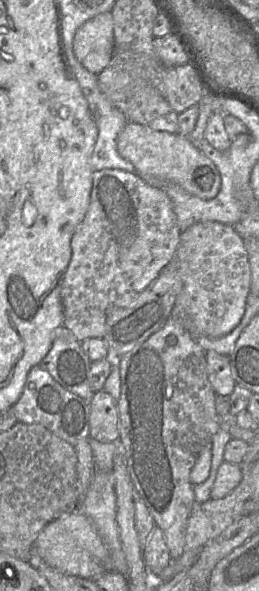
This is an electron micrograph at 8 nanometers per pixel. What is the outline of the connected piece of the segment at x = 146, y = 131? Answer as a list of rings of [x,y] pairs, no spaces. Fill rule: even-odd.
[[[128,121],[118,135],[117,150],[123,158],[133,164],[139,173],[144,173],[148,176],[177,185],[202,200],[213,199],[221,188],[221,174],[219,169],[188,136],[157,131],[136,122]]]

